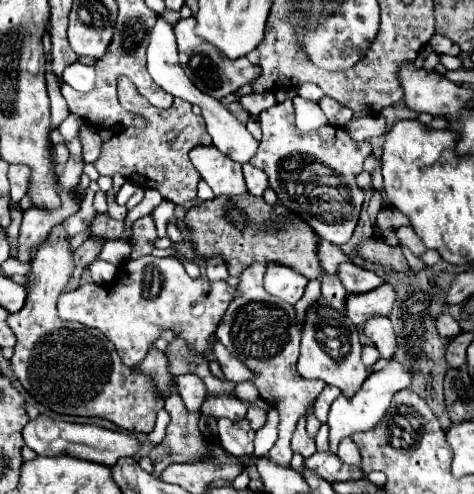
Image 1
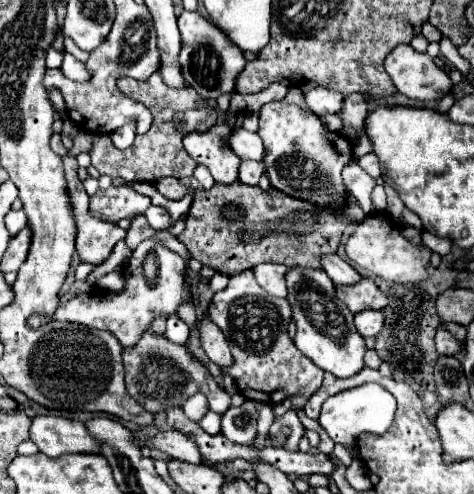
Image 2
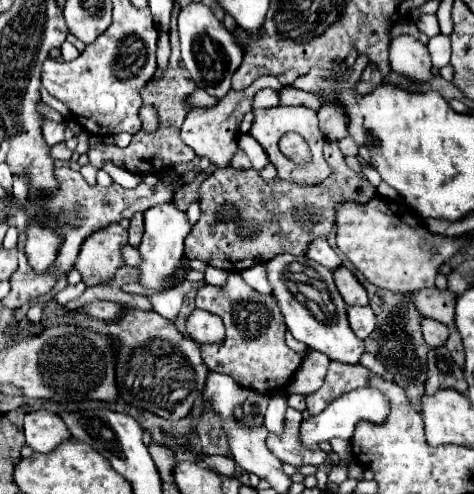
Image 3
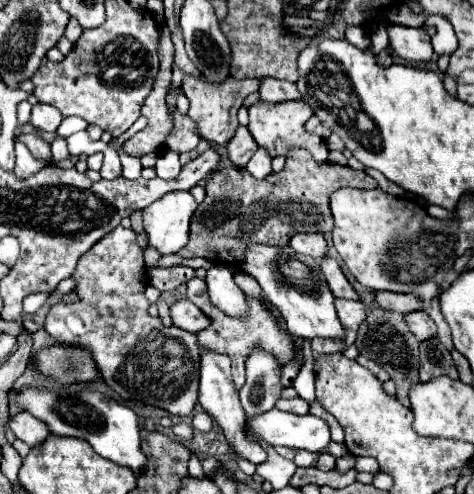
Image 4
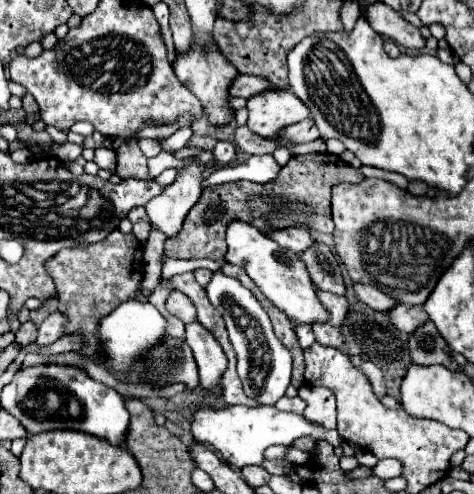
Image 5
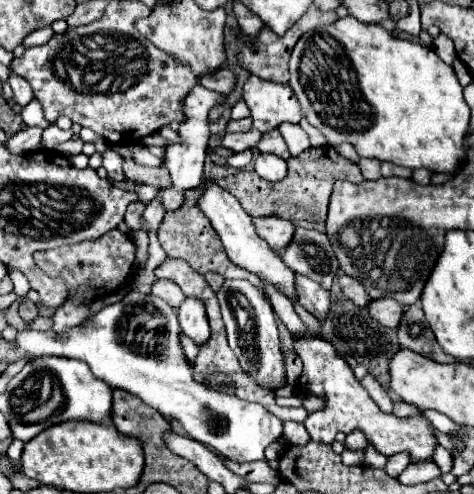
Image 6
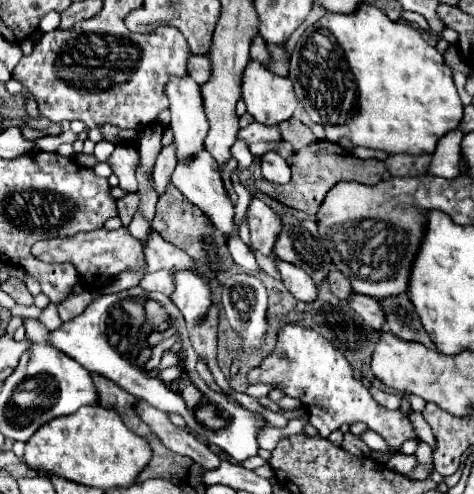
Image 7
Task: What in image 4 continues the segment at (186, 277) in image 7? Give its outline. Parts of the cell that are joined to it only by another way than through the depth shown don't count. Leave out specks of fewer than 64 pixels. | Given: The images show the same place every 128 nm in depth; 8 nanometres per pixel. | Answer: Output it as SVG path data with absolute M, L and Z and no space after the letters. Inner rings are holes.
M200 348L200 396L198 402L202 404L202 408L220 424L220 428L226 434L226 440L232 440L232 444L236 444L236 452L240 452L240 456L244 456L246 460L260 464L266 460L266 450L260 444L248 444L248 440L244 440L244 408L240 404L238 398L238 390L232 384L230 378L230 360L224 354L218 354L214 350L208 348Z

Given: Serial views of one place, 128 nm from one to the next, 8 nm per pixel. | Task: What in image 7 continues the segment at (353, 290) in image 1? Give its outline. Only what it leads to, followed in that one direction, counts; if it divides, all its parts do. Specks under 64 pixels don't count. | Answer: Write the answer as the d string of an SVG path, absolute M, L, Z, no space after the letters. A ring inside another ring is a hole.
M252 198L246 214L246 224L250 228L250 248L254 252L270 256L272 244L280 232L280 216L262 200Z

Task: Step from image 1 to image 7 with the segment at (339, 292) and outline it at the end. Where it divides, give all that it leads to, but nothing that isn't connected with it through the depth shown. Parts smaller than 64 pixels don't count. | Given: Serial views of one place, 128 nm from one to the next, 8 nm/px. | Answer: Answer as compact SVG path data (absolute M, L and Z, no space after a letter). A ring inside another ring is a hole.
M320 140L320 142L314 142L314 144L308 144L304 146L302 150L298 150L292 158L292 180L284 186L278 186L278 184L266 184L262 182L262 186L258 186L258 190L266 192L268 196L280 200L282 204L290 206L290 208L296 208L296 210L302 210L310 216L316 214L318 206L322 204L326 192L346 180L346 170L348 170L348 176L352 176L352 182L362 182L362 184L378 184L382 180L382 174L386 172L386 164L380 162L380 160L362 160L362 158L356 158L354 154L346 152L342 146L334 144L334 142L326 142L326 140ZM168 184L168 186L166 186L166 192L158 198L156 214L154 214L154 220L152 220L152 228L154 228L156 232L160 232L160 236L164 236L164 240L176 244L176 246L178 246L180 250L184 250L188 256L200 258L202 262L206 262L206 252L204 252L204 248L202 248L202 236L212 236L212 240L214 240L216 246L218 246L218 256L220 256L220 264L218 264L218 268L214 268L214 272L228 270L228 268L234 264L227 248L227 238L212 226L210 220L197 206L182 196L182 192L180 192L174 184Z

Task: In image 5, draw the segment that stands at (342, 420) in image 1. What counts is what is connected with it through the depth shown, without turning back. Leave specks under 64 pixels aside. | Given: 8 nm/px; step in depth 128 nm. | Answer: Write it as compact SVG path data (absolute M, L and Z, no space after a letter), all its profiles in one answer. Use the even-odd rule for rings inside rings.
M198 406L190 414L190 432L196 442L210 444L214 450L218 450L226 462L230 462L236 468L250 466L250 464L262 464L264 462L264 450L272 444L284 444L290 446L300 436L310 436L316 442L324 440L338 447L343 440L336 430L326 430L320 424L308 422L302 414L294 412L278 412L274 406L224 406L224 408L210 408L210 406Z

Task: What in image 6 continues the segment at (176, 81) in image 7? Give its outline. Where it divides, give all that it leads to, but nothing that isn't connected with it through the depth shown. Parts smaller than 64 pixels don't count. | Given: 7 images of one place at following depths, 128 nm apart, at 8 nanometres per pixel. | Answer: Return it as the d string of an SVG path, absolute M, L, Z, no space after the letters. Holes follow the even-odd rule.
M196 84L182 100L184 120L180 122L180 128L178 128L178 142L166 146L166 156L164 156L164 166L168 168L170 178L172 178L172 188L162 190L162 194L160 194L166 210L174 210L176 206L180 206L184 200L184 192L190 188L196 188L204 178L204 158L206 158L206 150L208 150L208 140L210 140L208 112L218 102L224 102L224 96L204 88L200 84Z

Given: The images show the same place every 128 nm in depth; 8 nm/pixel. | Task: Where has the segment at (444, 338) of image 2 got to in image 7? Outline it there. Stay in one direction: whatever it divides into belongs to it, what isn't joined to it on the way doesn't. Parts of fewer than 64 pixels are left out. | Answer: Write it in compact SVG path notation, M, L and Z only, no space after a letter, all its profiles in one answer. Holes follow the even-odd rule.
M352 294L348 304L374 330L380 330L384 326L384 312L382 312L378 300L374 300L370 296L362 296L362 294Z

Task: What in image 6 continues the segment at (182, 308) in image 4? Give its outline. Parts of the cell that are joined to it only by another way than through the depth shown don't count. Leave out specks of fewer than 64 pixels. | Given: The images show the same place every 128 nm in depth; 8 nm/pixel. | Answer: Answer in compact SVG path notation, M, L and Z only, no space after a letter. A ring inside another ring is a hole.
M158 278L154 280L152 284L152 294L166 300L172 308L178 308L180 300L184 300L184 292L180 290L178 284L174 284L172 280L164 280L164 278Z

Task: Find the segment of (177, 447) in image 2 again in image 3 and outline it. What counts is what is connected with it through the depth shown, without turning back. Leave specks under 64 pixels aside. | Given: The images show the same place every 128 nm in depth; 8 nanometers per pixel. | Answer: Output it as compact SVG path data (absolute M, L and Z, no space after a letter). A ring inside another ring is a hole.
M202 456L202 458L214 472L218 472L226 478L236 476L236 464L232 458L228 458L228 456Z

